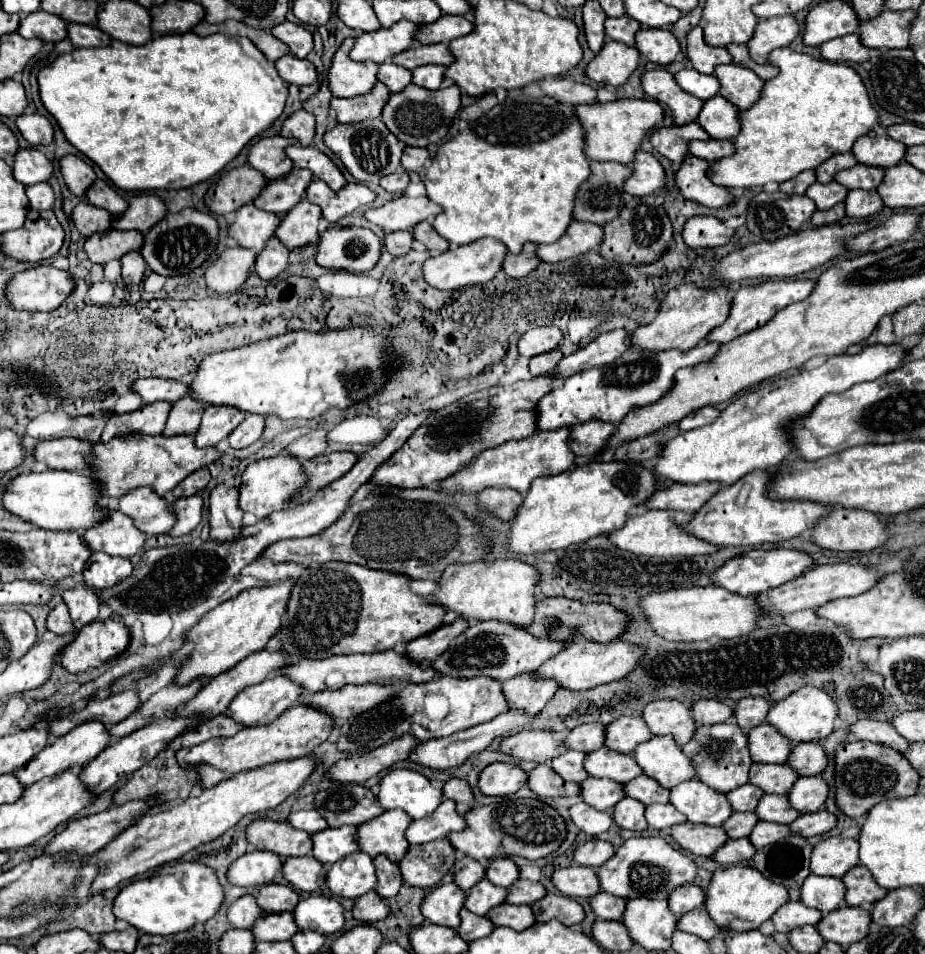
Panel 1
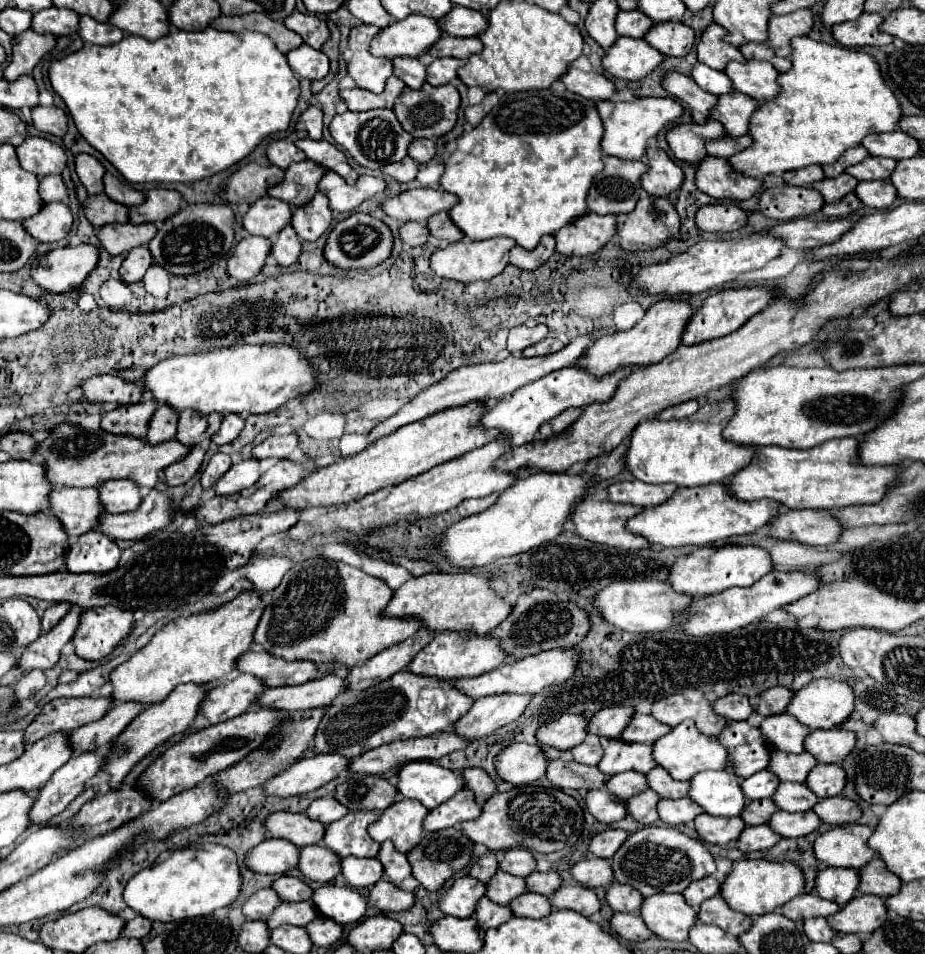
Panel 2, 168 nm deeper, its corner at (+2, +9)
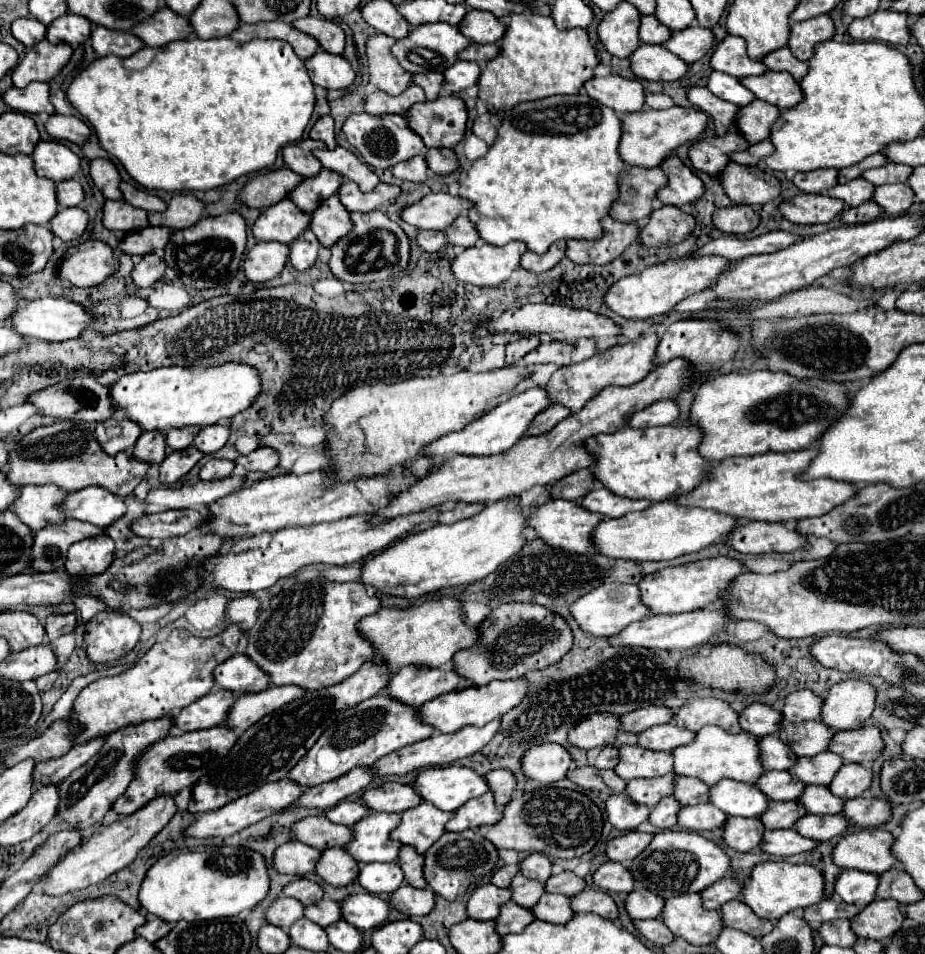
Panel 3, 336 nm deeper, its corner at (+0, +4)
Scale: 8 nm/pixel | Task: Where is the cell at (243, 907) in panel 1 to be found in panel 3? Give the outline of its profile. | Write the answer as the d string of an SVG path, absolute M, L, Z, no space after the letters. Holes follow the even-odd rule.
M279 895L273 901L273 905L265 911L267 923L277 925L283 931L287 931L295 923L295 919L301 919L301 917L303 917L303 905L297 899L291 899L285 895Z

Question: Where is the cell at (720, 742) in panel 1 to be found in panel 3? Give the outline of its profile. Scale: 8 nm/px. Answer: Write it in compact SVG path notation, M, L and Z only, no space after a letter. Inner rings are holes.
M777 735L761 737L757 745L759 745L759 755L761 755L761 765L765 767L765 771L791 769L797 759L795 753L789 749L789 745L785 747L785 743Z

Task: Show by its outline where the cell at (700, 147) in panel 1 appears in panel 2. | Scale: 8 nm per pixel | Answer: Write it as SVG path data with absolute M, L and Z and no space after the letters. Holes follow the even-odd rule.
M739 136L739 138L723 138L723 140L715 140L715 142L707 142L707 152L709 156L723 156L723 158L731 158L735 154L739 154L741 150L749 148L753 144L751 136Z

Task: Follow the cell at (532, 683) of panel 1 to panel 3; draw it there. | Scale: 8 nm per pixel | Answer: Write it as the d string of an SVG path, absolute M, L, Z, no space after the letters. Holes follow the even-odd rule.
M501 717L489 721L487 725L483 727L461 727L461 731L455 731L455 733L435 733L419 743L413 743L413 745L407 745L399 751L393 751L389 753L387 757L379 759L375 765L373 765L373 771L377 773L377 777L385 777L385 775L403 775L403 773L409 773L409 771L415 771L415 769L421 769L421 767L435 767L435 765L447 765L447 763L453 763L457 759L463 759L463 757L469 757L469 755L475 755L477 751L481 751L491 739L493 735L497 735L501 727Z

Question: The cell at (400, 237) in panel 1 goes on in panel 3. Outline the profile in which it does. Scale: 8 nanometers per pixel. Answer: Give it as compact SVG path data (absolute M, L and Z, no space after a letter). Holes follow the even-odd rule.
M419 231L417 233L417 243L423 251L427 253L435 253L441 247L445 247L445 233L443 231Z

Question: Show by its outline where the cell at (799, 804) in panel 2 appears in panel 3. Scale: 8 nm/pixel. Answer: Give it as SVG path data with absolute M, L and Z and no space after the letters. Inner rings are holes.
M805 785L805 791L801 793L799 801L805 811L813 815L833 815L841 813L843 809L843 799L835 797L829 787L823 785Z

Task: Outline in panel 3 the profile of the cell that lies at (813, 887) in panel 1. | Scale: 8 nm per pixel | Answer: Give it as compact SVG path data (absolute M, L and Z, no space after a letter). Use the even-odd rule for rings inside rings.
M847 869L835 879L835 895L845 903L853 903L863 909L875 899L877 883L879 877L873 873Z

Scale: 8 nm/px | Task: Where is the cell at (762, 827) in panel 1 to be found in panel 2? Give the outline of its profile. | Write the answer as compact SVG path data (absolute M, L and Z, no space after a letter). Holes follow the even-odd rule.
M781 810L781 812L773 814L769 824L777 834L781 834L785 838L797 838L797 836L805 836L805 834L815 832L823 822L813 810L795 812L795 814Z

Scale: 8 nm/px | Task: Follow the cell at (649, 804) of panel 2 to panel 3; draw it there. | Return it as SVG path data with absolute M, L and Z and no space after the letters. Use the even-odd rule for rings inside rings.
M665 797L661 799L661 803L657 803L657 807L651 809L649 815L649 823L657 829L673 829L677 823L677 811L679 811L679 803L673 797Z

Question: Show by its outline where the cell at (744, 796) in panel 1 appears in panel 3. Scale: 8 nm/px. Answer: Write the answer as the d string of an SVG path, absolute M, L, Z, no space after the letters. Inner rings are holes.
M767 771L755 785L763 795L769 795L771 801L795 801L805 787L787 771Z

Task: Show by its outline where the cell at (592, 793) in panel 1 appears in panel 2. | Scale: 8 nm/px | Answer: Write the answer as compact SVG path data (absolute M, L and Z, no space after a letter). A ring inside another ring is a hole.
M623 772L623 774L615 774L607 780L607 788L613 796L617 796L619 800L629 800L641 792L645 792L649 788L647 784L647 776L639 774L639 772Z

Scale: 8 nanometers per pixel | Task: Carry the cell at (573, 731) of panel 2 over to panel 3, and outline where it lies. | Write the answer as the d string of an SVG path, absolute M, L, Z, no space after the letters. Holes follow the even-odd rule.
M597 713L581 721L577 727L569 729L569 743L579 749L593 749L605 747L613 743L615 735L619 733L619 723L615 715Z

